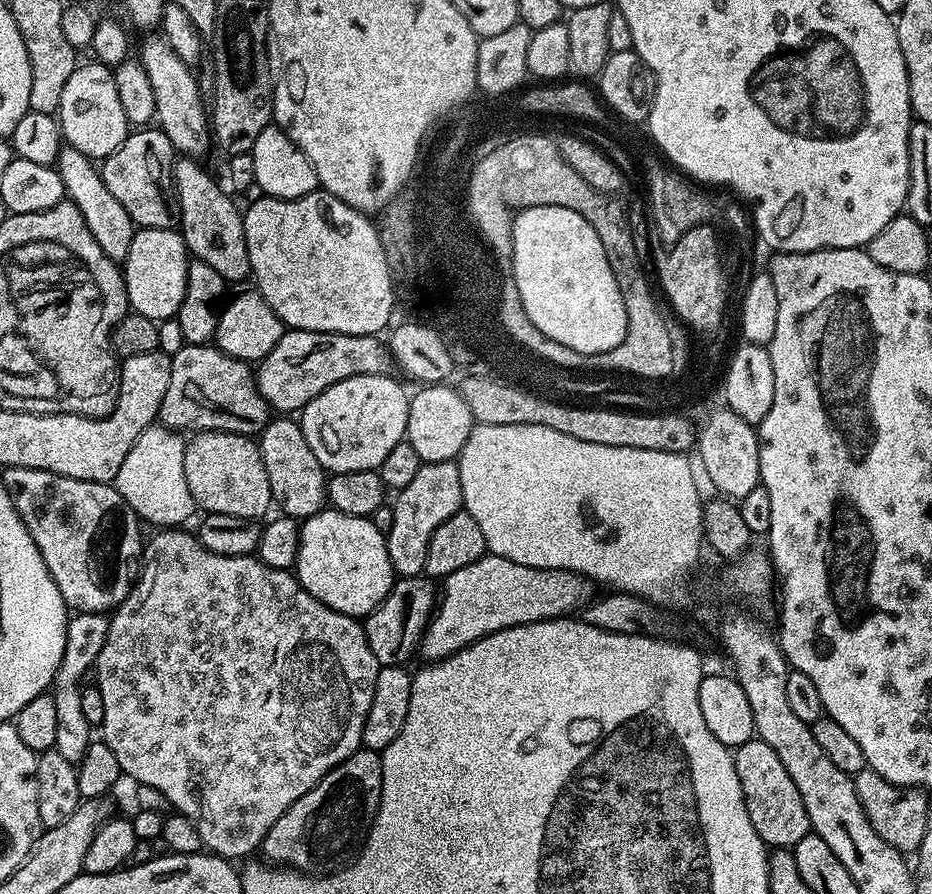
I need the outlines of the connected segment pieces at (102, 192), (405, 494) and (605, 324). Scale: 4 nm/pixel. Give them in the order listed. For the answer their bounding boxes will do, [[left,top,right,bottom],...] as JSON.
[[54,146,138,261],[386,460,464,577],[512,208,627,354]]

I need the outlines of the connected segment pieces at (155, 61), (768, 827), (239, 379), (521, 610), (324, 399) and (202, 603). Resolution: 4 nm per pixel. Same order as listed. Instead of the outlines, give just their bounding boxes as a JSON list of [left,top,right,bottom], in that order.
[[138,34,214,158],[732,738,812,849],[158,344,270,437],[418,554,594,662],[298,375,410,474],[94,527,382,862]]

